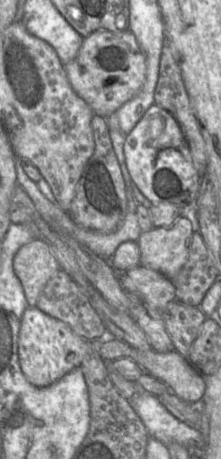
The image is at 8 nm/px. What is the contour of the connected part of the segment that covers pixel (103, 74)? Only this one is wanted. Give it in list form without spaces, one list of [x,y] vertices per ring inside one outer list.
[[[97,30],[83,38],[76,57],[65,64],[64,69],[77,95],[95,114],[107,117],[142,88],[146,76],[146,57],[130,30]]]

